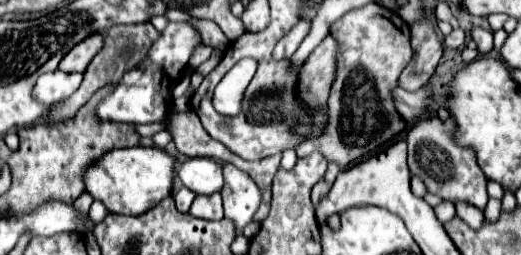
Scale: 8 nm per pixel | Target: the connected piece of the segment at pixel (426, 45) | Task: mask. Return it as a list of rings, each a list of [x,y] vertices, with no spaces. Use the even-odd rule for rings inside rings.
[[[425,17],[419,25],[411,27],[411,47],[413,57],[399,75],[399,87],[407,91],[417,91],[435,73],[435,67],[443,55],[441,37],[437,35],[435,27],[427,23]]]

